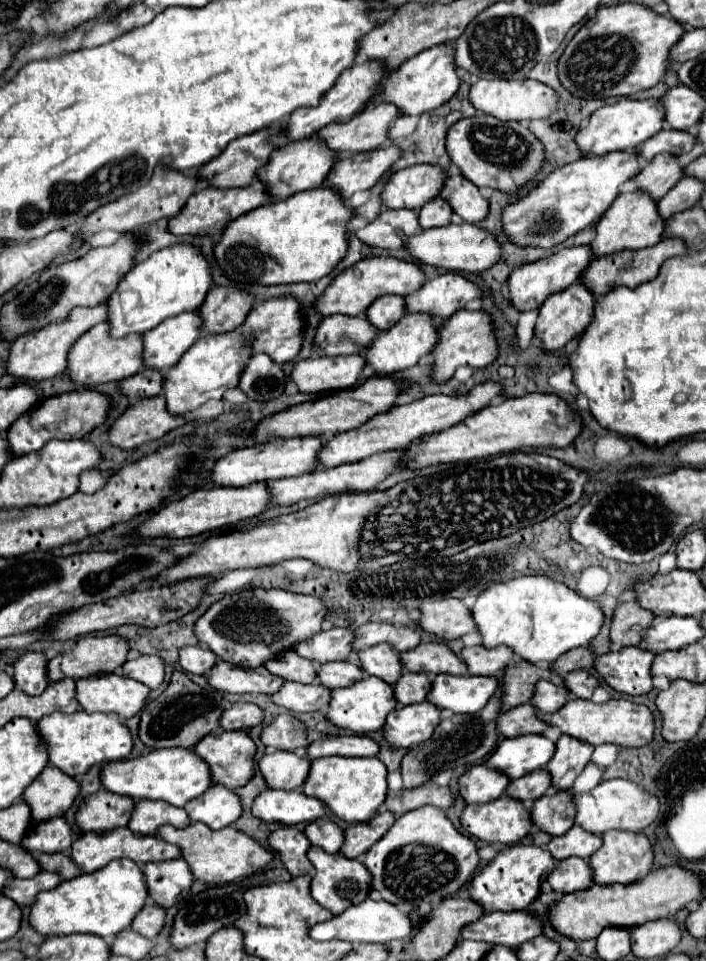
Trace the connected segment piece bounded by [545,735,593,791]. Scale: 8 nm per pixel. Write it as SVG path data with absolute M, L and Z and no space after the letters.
M561 735L557 741L557 751L547 763L545 769L549 769L551 785L555 791L571 789L577 775L585 769L593 753L591 745L581 745L581 741L573 741L573 737Z

